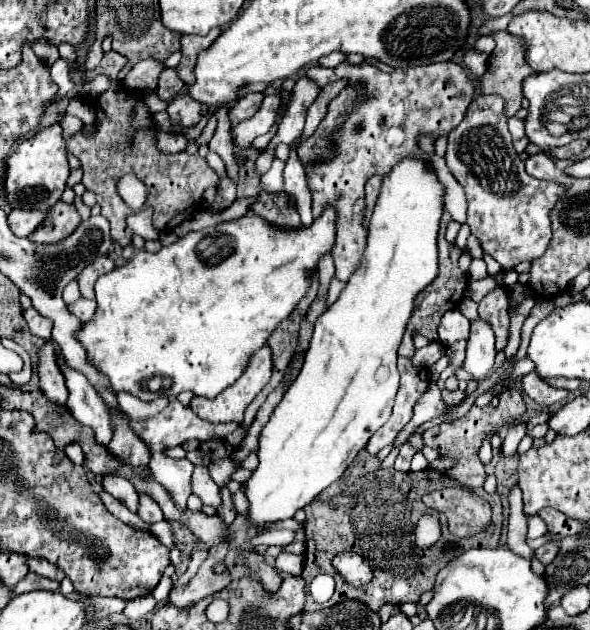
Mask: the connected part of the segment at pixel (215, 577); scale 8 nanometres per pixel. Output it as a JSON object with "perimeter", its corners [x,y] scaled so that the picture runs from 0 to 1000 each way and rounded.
{"perimeter":[[[383,865],[356,868],[356,881],[342,894],[336,910],[312,932],[292,935],[288,944],[285,944],[285,954],[292,960],[302,960],[302,963],[312,967],[315,960],[325,960],[325,957],[339,954],[342,948],[353,948],[353,944],[380,935],[393,922],[393,913],[390,913],[390,906],[366,910],[363,900],[383,887],[383,878],[386,878]]]}

